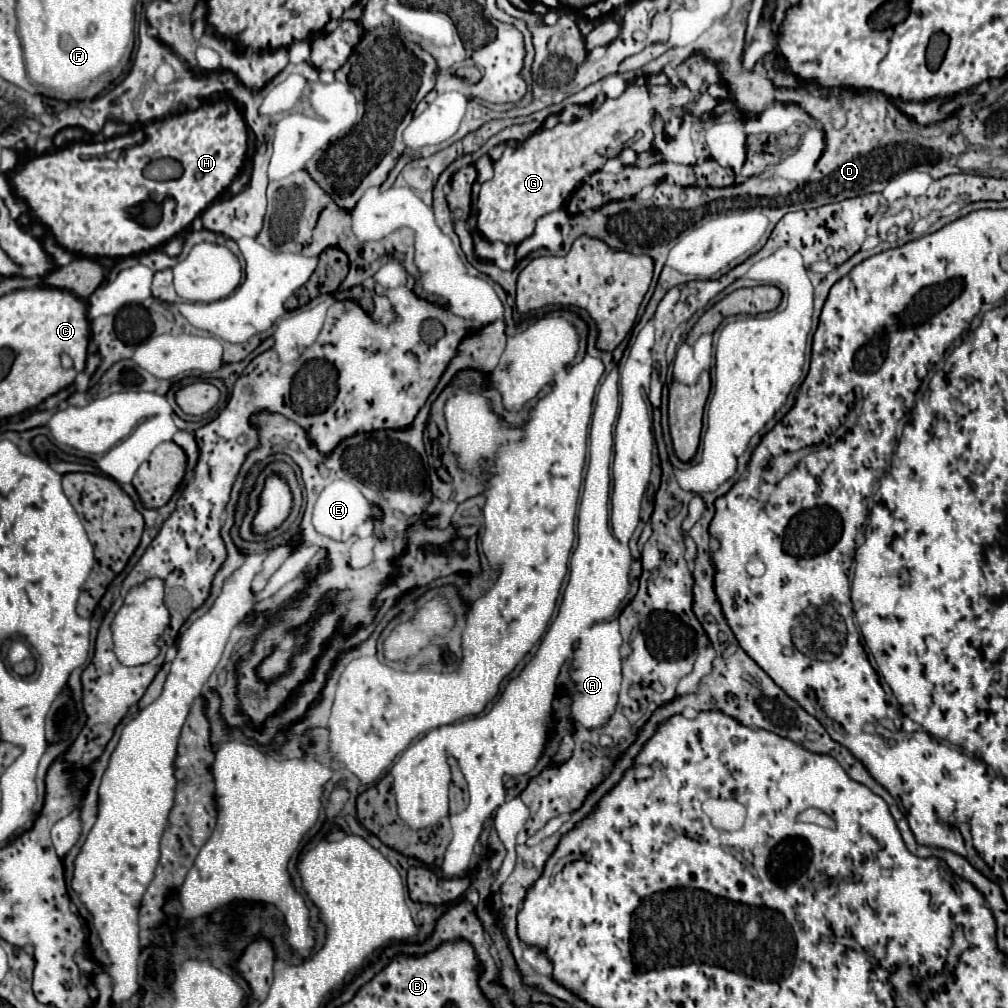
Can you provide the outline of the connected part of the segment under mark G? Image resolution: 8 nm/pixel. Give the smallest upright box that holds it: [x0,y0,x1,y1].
[478,82,718,244]

